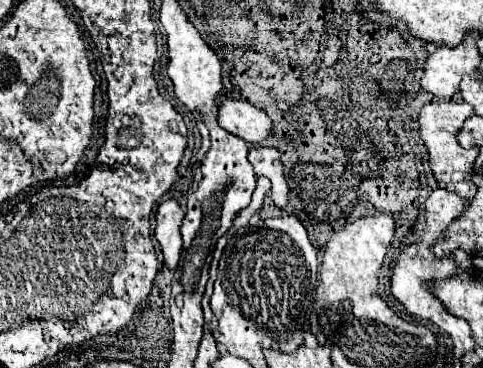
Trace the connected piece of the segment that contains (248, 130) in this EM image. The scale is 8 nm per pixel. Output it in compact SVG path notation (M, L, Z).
M223 100L219 106L219 124L249 144L267 140L273 130L273 120L261 108L243 100Z

